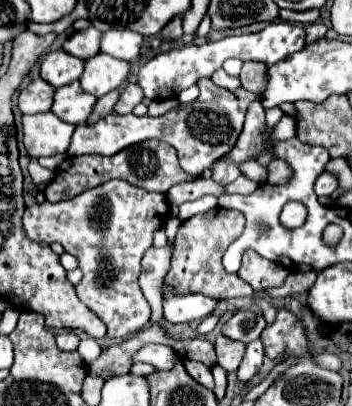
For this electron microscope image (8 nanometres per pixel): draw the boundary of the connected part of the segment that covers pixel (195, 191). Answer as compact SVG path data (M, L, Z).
M199 178L199 180L187 180L181 184L175 184L173 188L169 188L167 192L167 200L175 206L187 202L187 200L197 200L203 194L215 194L215 196L223 196L225 188L217 182L213 182L211 178Z

